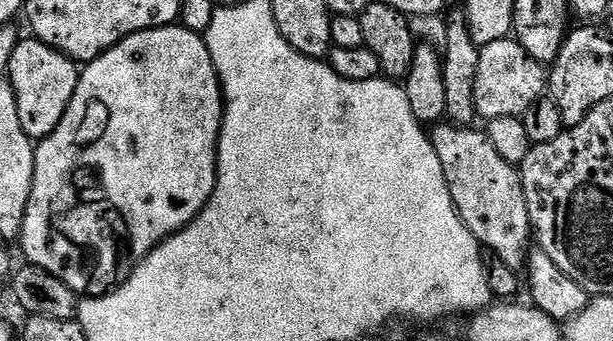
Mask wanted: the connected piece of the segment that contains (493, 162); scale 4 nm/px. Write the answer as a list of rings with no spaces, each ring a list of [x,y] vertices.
[[[442,120],[432,127],[431,141],[435,148],[435,156],[439,156],[439,164],[443,164],[443,176],[447,180],[451,200],[463,224],[474,234],[482,247],[495,252],[495,256],[499,256],[499,260],[503,260],[507,268],[518,272],[524,271],[531,249],[531,227],[527,212],[527,196],[523,192],[520,169],[507,160],[503,160],[503,156],[495,152],[488,133],[481,131],[480,134],[477,128],[454,126],[452,122]]]

